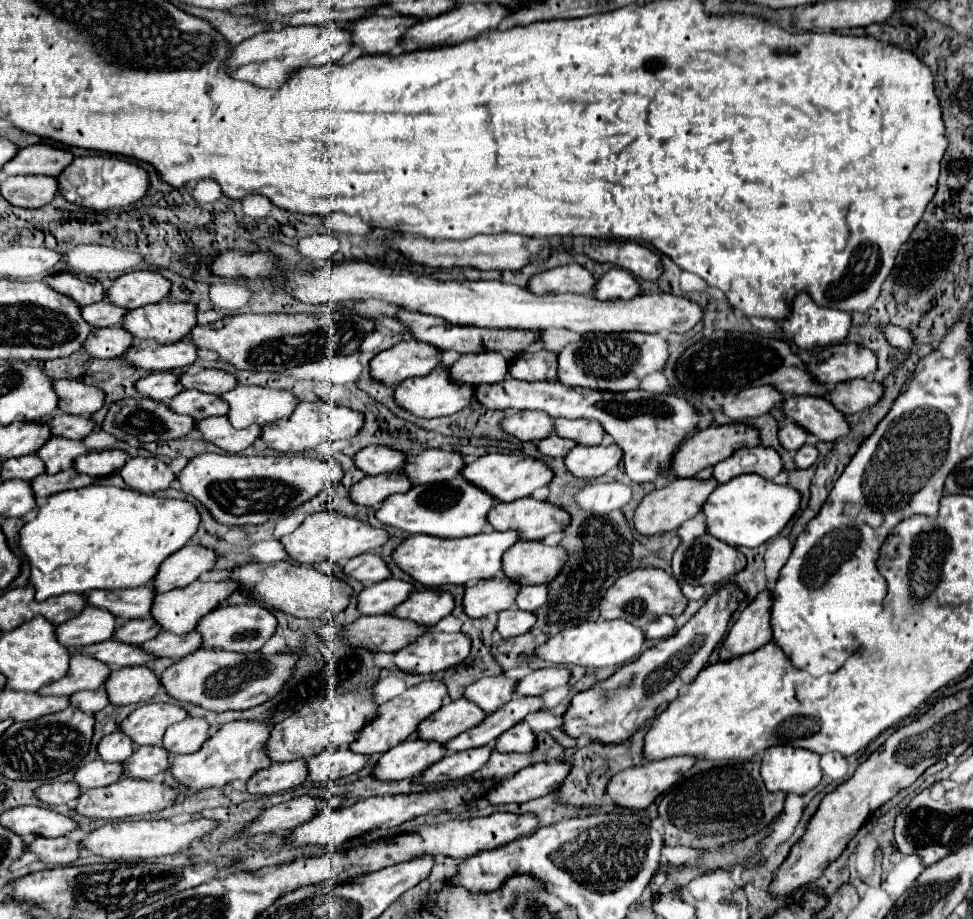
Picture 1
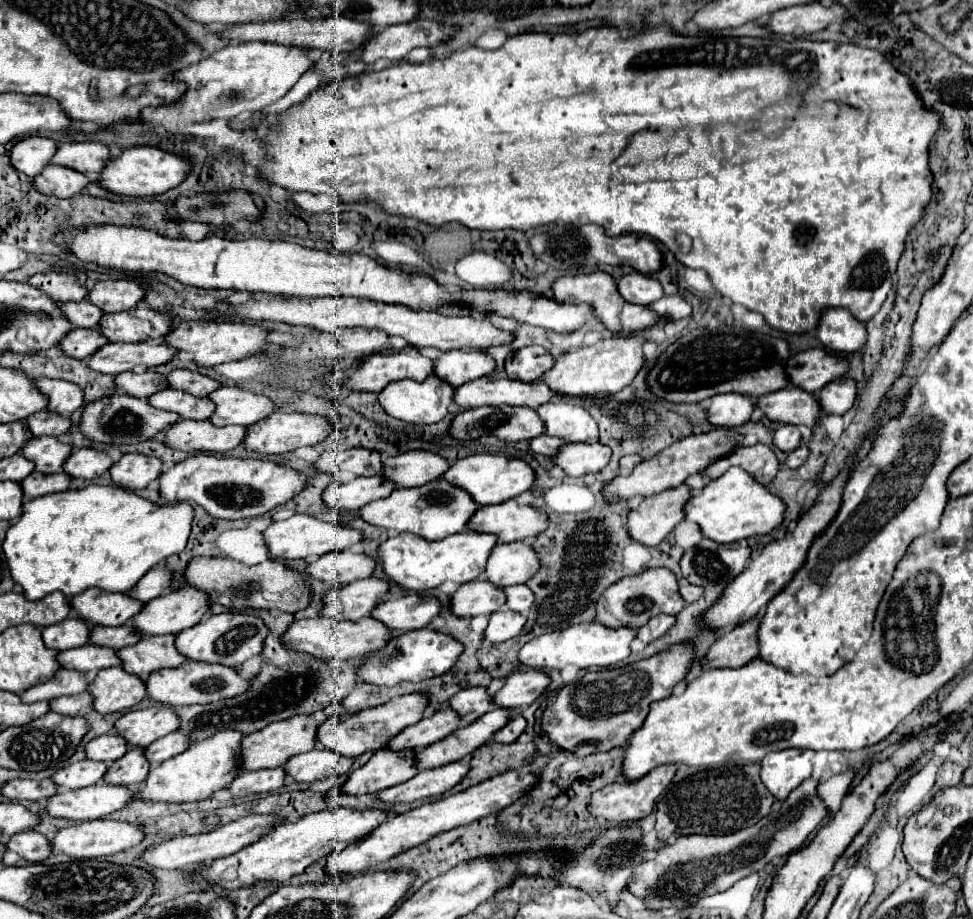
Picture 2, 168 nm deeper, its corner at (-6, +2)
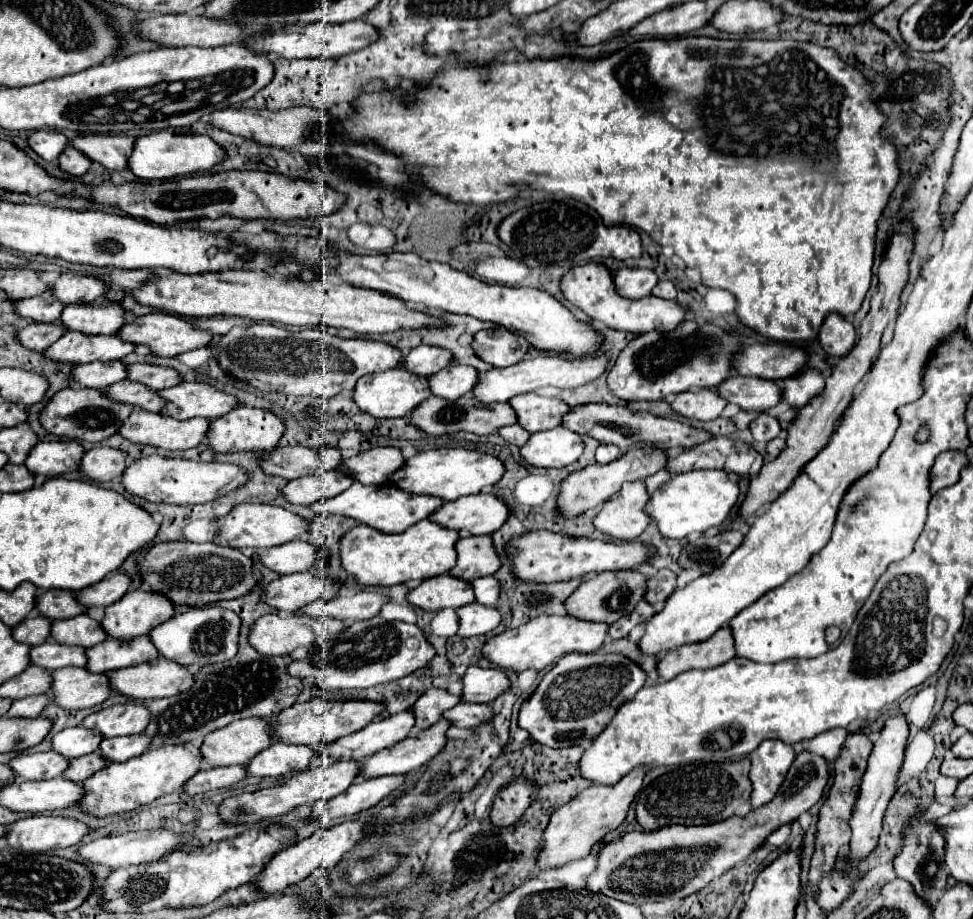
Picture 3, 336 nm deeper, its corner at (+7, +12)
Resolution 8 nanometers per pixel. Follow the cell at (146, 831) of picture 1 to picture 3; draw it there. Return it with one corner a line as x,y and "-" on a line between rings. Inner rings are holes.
28,816
10,824
4,840
18,850
46,852
78,844
88,832
88,826
74,818

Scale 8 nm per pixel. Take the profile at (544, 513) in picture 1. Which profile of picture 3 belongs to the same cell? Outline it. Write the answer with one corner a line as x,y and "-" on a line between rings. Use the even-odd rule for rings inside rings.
472,494
442,504
442,508
438,508
438,512
430,516
430,520
462,534
480,536
492,534
496,528
500,528
508,520
508,514
508,506
496,496

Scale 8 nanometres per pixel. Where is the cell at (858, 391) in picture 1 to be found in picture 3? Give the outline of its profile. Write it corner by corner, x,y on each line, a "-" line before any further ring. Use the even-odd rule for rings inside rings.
802,368
798,376
782,382
782,400
788,402
792,408
806,406
814,396
818,396
824,388
824,378
818,370

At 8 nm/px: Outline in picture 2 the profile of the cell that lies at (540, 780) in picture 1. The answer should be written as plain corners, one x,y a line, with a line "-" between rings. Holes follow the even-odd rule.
507,770
503,774
497,774
489,780
483,780
463,792
439,798
435,802
423,804
411,812
405,814
397,814
395,818
389,818
387,822
383,822
377,830
373,830
369,836
353,842
351,846
347,846
341,852
333,852
327,856
327,870
329,874
355,874
355,872
363,872
369,870
373,866
377,866
379,862
387,862
391,856
409,850
425,840
429,840
431,836
451,830
455,826
463,826
469,824
473,820
485,818
489,814
497,814
499,810
507,808
511,802
519,800
523,794
527,794
527,790
531,790
531,786
535,786
535,772
527,772
521,774
517,770

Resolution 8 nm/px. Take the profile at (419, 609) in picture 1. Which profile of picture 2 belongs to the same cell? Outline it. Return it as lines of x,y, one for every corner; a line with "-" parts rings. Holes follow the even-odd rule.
407,594
397,600
387,600
379,604
371,616
387,624
393,634
403,634
407,630
419,630
431,624
435,616
441,614
441,602
433,596

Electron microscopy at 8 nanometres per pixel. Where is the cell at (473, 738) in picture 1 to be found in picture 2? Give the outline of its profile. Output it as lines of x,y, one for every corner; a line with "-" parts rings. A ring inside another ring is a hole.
493,708
483,718
475,720
469,726
463,726
455,730
451,736
423,748
417,752
417,768
437,768
449,762
457,762
475,750
479,750
483,744
487,744
495,732
511,720
511,708

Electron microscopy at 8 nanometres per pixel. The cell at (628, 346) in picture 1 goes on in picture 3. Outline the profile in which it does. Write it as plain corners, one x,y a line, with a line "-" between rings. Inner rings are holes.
540,354
536,358
530,358
530,360
522,360
514,366
508,366
508,368
492,368
488,372
480,372
478,374
478,384
474,386
472,394
484,402
484,404
490,404
490,402
508,402
512,396
516,394
526,394
526,392
536,392
538,388
576,388
576,386
582,386
594,378
598,378
604,368
608,364
608,358
606,356
588,356
588,358
578,358
578,360
568,360
560,354

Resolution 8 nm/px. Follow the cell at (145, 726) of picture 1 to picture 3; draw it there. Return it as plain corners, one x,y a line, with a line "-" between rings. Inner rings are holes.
128,702
86,716
82,720
82,726
98,730
104,738
114,738
114,736
140,734
144,732
148,722
150,722
150,712
146,712
142,704

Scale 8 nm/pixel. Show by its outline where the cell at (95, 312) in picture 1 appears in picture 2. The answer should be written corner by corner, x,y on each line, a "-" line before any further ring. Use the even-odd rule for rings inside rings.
83,300
83,302
67,302
67,304
61,304
61,308
63,308
63,314
67,316
67,320
73,326
99,330
99,322
103,318
103,310
99,310
99,306

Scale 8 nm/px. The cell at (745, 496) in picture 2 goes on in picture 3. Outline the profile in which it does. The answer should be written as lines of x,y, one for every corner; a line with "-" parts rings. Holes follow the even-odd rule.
694,470
672,476
660,488
654,490
646,504
646,514
656,522
658,530
666,538
686,538
690,534
702,534
708,528
720,526
730,510
736,506
738,486
722,470

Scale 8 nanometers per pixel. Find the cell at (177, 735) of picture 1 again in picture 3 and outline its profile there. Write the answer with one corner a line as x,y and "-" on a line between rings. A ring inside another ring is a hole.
134,734
134,736
118,736
118,738
104,738
100,742
100,756
108,762
126,762
130,758
136,758
150,746
150,738
146,734

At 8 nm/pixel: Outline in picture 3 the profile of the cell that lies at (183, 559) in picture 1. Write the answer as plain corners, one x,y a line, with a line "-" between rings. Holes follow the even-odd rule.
114,572
104,580
100,580
98,584
92,584
90,588
84,588
82,592
78,592
78,602
86,610
96,606
110,606
118,602
128,588
130,588
130,578
126,574

